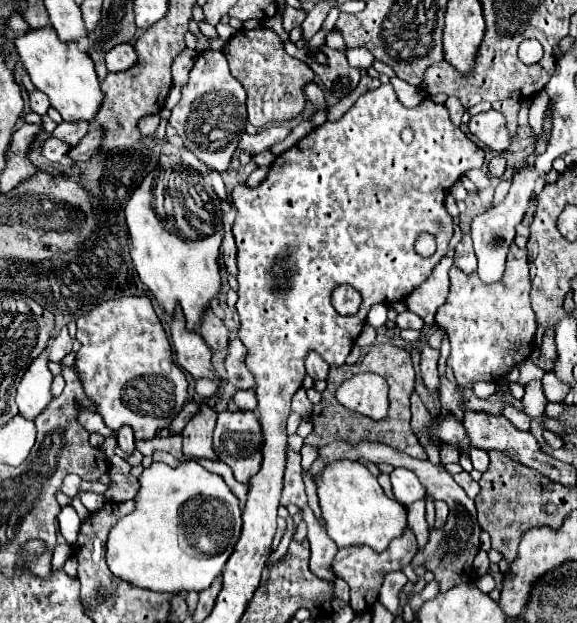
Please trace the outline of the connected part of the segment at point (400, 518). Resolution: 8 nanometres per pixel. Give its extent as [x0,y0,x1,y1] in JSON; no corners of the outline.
[317,459,407,551]

